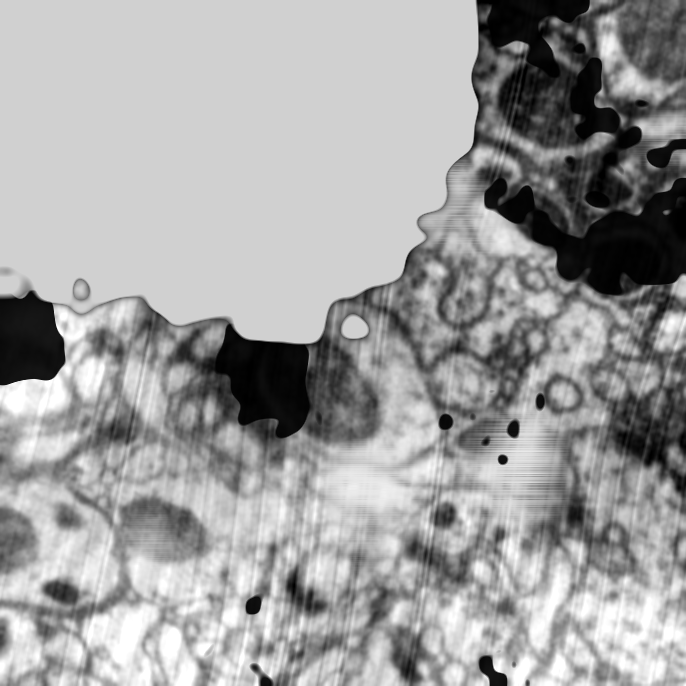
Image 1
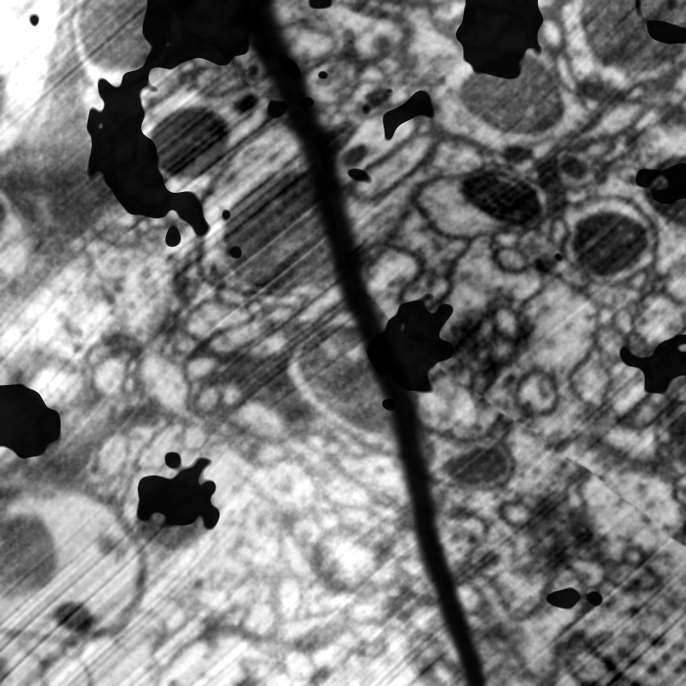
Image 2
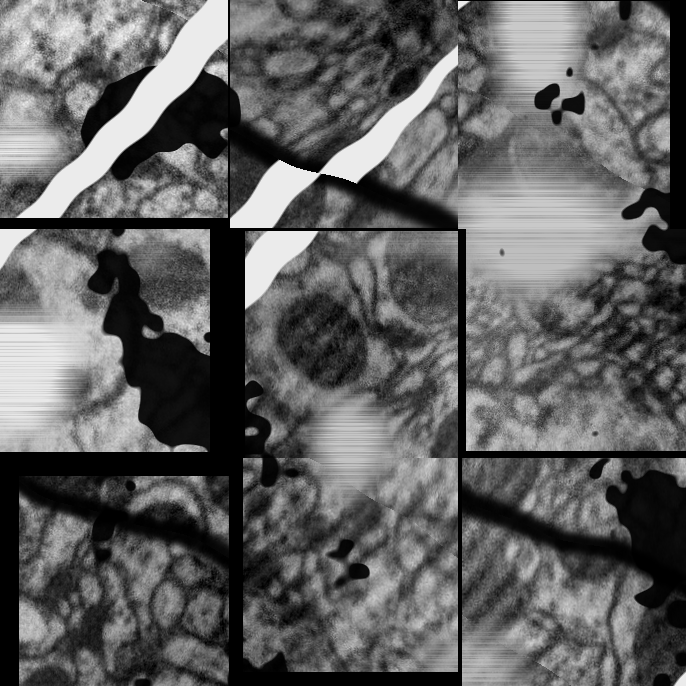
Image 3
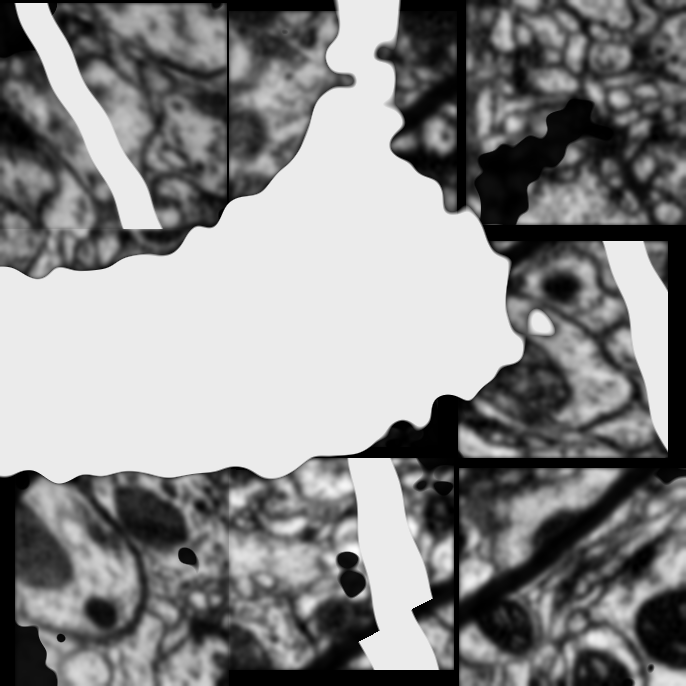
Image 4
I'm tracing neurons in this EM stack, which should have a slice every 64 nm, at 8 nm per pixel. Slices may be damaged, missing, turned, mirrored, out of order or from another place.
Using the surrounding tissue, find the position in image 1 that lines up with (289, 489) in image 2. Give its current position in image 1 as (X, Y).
(268, 517)

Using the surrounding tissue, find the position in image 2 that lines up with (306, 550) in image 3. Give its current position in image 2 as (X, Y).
(479, 575)

